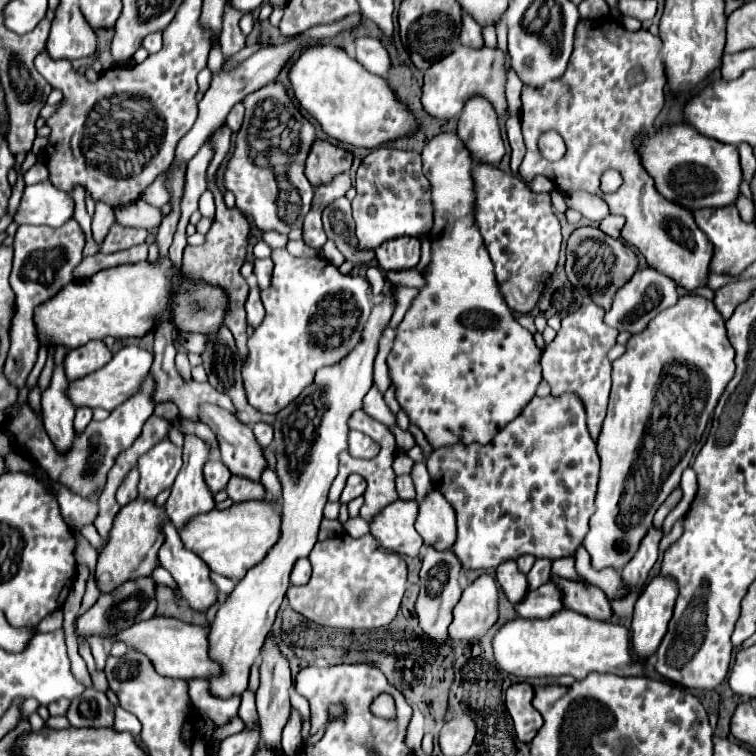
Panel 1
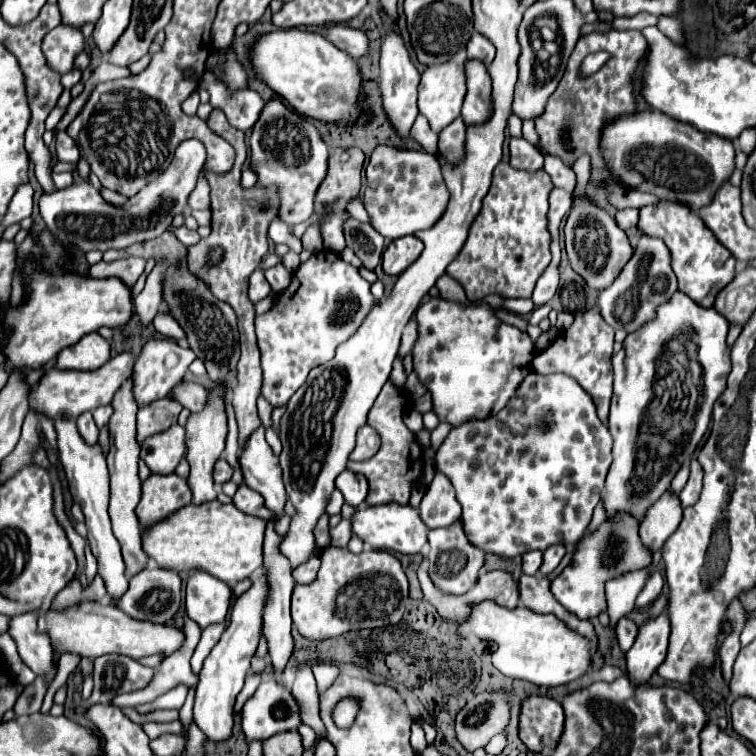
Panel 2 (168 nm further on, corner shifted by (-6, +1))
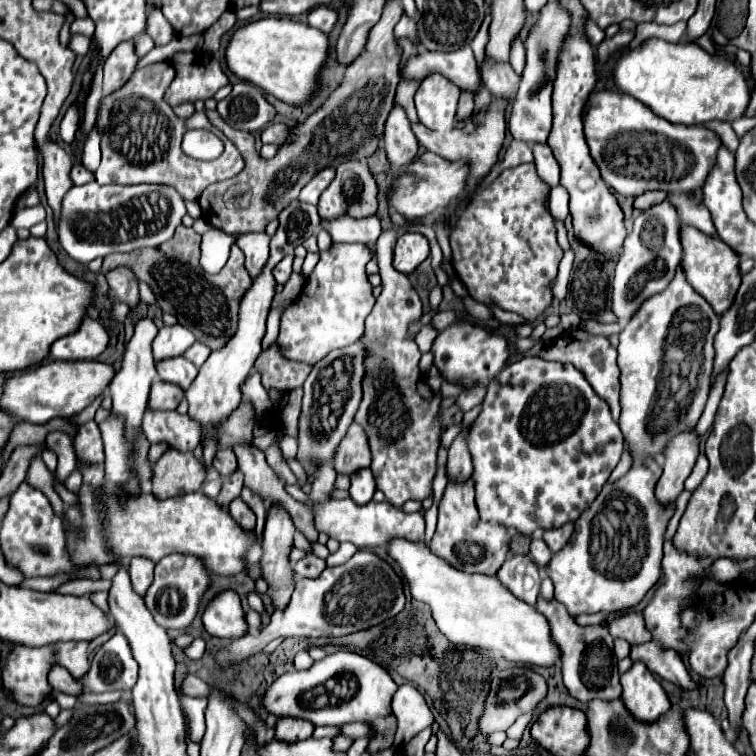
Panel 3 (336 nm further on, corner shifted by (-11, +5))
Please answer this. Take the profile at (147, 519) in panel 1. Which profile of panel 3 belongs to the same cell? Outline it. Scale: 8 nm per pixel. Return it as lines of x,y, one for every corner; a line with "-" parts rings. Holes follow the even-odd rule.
172,447
154,463
152,493
158,499
168,499
180,493
198,491
206,479
208,469
192,451
172,451

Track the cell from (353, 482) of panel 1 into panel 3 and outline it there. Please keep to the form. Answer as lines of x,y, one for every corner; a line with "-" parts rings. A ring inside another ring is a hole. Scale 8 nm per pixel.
360,469
360,471
356,471
350,479
352,479
350,497
352,497
358,505
364,505
364,503
372,501
372,495
374,495
374,491
376,491
376,483
374,483
372,469

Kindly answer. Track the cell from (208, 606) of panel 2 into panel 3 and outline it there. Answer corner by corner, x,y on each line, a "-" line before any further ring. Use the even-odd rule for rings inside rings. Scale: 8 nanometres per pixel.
234,591
220,593
202,615
204,627
214,637
236,639
248,633
248,623
244,619
244,611
240,599

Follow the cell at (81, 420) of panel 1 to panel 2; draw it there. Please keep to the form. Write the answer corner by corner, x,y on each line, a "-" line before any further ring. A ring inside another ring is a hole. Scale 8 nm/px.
83,413
83,415
79,415
79,417
77,417
77,427
79,427
81,437
83,437
89,445
95,445
95,443
97,443
99,429
97,429
97,425
95,425
91,413

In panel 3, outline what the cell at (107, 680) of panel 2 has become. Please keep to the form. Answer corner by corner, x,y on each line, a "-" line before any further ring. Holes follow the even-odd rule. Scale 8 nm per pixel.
118,631
106,641
92,659
90,671
82,677
82,683
92,693
104,691
130,691
138,679
138,663
132,657
128,639

